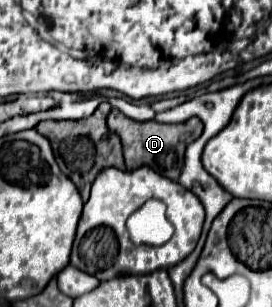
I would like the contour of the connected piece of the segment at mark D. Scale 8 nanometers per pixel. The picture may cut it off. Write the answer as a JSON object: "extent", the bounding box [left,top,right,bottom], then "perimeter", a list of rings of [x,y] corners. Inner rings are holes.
{"extent":[107,109,203,181],"perimeter":[[[111,109],[109,117],[107,117],[107,125],[111,131],[115,131],[121,141],[123,141],[123,153],[125,153],[125,165],[129,171],[137,169],[137,167],[151,167],[153,171],[177,181],[181,167],[183,167],[183,157],[185,157],[185,147],[195,141],[201,131],[203,131],[203,123],[199,117],[191,117],[185,123],[177,123],[177,125],[165,125],[165,123],[157,123],[157,121],[133,121],[129,117],[125,117],[119,109]]]}

